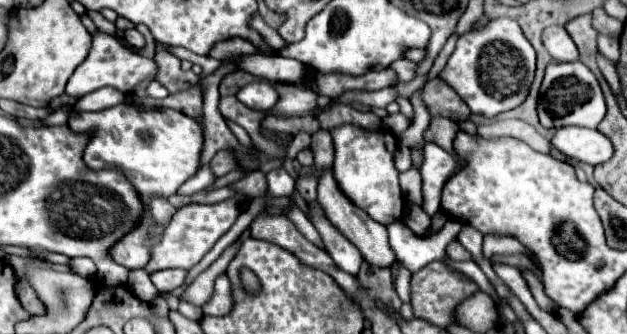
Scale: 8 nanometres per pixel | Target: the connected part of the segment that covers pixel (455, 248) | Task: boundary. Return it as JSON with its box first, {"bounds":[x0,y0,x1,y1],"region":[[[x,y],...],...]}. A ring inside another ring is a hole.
{"bounds":[446,240,472,260],"region":[[[452,240],[448,246],[446,246],[446,254],[452,258],[452,260],[472,260],[470,252],[458,242],[458,240]]]}

